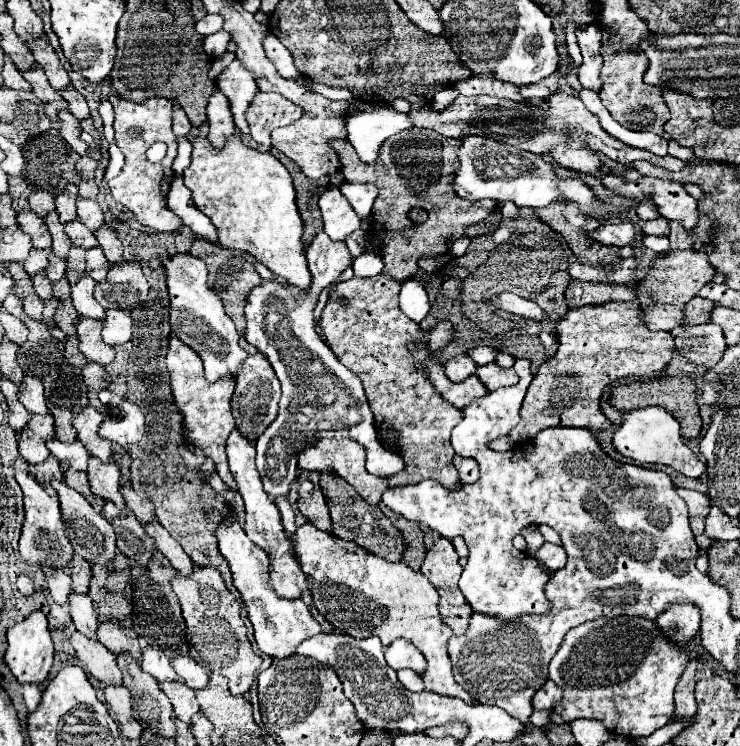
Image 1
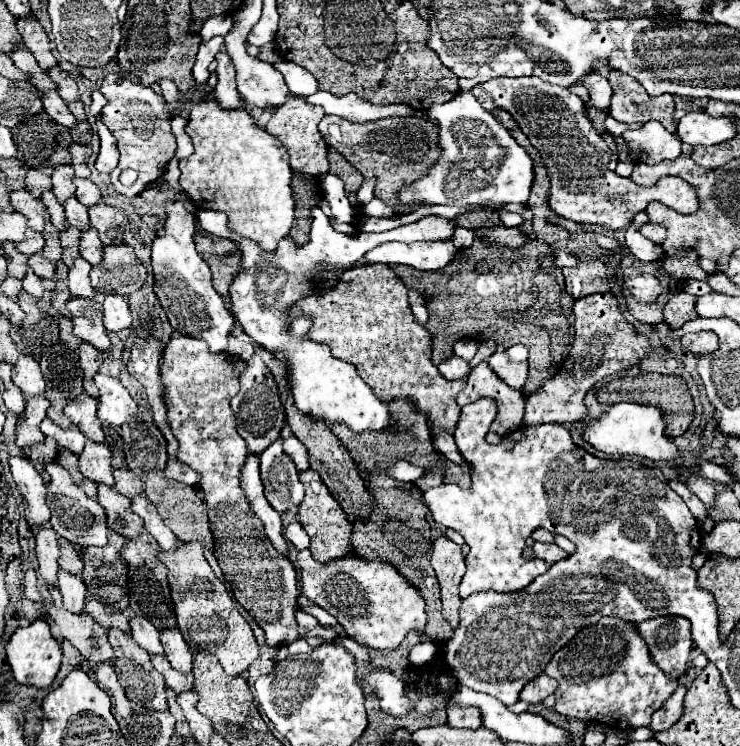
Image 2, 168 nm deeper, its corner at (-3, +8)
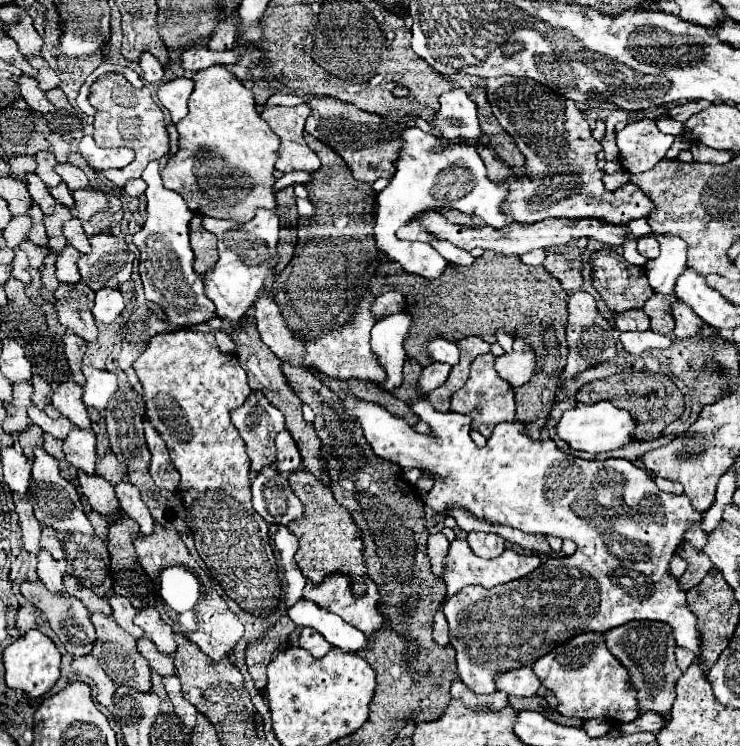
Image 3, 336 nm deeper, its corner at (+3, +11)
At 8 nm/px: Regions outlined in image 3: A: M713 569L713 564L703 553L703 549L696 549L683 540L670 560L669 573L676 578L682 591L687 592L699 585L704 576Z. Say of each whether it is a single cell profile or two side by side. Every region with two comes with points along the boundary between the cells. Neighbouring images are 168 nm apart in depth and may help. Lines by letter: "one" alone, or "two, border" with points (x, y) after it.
A: two, border (675, 554), (680, 555), (687, 562), (685, 570), (676, 579)

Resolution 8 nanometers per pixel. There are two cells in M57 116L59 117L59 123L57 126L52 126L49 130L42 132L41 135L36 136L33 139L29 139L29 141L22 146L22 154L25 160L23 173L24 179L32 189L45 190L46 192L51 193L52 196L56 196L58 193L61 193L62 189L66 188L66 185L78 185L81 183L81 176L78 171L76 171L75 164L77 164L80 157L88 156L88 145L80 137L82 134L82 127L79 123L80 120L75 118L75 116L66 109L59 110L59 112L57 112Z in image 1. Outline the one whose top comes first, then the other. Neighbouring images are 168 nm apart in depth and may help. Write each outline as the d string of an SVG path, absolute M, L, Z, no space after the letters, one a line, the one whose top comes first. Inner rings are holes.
M59 110L57 112L57 116L59 117L59 123L57 125L59 129L59 133L62 136L62 140L65 140L66 144L80 154L80 157L88 156L88 145L81 139L81 124L80 120L75 118L69 110Z
M52 126L41 135L29 139L22 146L22 154L25 160L23 177L32 189L42 189L56 196L66 188L66 185L81 183L81 176L75 168L80 154L74 152L69 144L62 140L57 126Z

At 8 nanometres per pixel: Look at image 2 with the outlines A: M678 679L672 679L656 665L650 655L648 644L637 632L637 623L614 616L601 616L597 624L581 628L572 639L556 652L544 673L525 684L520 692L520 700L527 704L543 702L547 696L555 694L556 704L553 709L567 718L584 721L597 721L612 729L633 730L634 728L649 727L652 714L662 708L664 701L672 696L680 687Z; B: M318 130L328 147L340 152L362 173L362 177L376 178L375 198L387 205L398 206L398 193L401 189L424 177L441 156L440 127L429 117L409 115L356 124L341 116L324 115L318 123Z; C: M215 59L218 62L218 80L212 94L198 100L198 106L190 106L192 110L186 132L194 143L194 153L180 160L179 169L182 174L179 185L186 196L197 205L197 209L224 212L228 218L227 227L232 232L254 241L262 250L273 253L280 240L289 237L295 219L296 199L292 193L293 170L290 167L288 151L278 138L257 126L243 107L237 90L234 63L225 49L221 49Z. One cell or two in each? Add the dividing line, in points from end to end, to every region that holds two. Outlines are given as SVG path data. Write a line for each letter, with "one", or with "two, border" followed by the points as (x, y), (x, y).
A: two, border (544, 673), (552, 677), (558, 684), (555, 693)
B: one
C: two, border (212, 94), (212, 97), (225, 109), (242, 107)

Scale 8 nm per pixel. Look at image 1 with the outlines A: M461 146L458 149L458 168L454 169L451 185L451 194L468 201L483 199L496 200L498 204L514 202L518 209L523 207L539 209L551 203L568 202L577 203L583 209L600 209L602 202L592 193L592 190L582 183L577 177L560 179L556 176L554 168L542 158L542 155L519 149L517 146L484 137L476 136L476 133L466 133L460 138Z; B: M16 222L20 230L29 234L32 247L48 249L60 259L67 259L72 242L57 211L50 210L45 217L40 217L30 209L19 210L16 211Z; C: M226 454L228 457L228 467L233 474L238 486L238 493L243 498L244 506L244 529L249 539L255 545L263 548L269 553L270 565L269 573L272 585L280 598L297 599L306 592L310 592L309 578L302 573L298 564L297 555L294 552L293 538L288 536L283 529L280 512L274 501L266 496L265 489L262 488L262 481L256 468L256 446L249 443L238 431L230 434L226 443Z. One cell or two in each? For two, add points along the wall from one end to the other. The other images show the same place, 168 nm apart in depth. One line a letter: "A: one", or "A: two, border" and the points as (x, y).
A: one
B: two, border (44, 217), (44, 224), (51, 239), (50, 249)
C: one

